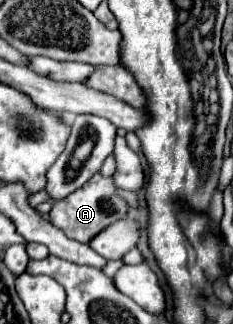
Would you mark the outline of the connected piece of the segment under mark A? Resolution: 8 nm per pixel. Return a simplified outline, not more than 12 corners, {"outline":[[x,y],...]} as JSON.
{"outline":[[111,177],[53,203],[49,221],[89,243],[127,213]]}

